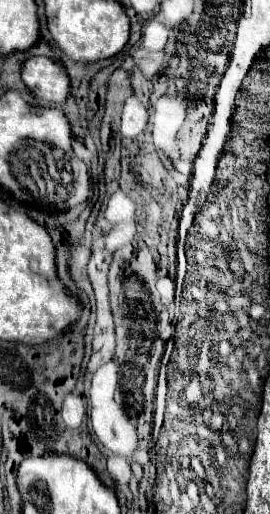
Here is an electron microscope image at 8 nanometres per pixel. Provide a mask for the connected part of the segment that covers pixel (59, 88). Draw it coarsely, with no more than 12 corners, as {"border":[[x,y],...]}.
{"border":[[48,57],[28,59],[22,81],[36,97],[62,105],[66,69]]}

